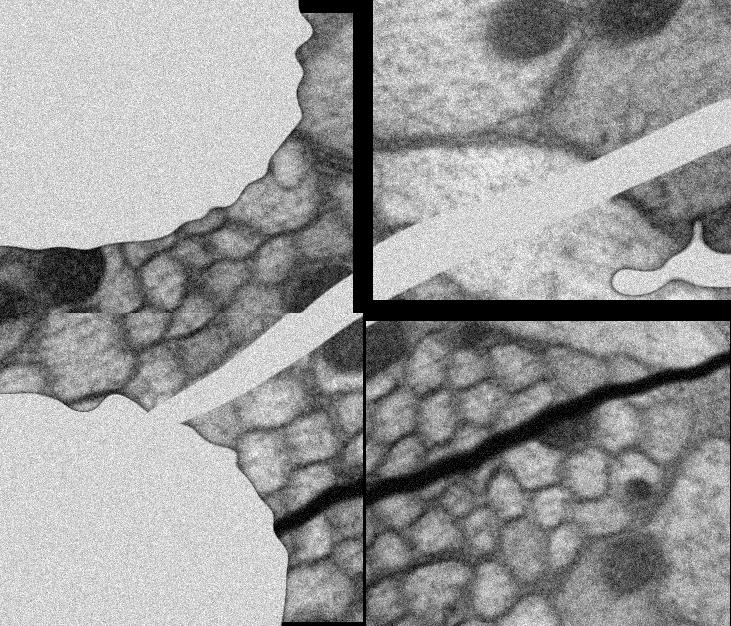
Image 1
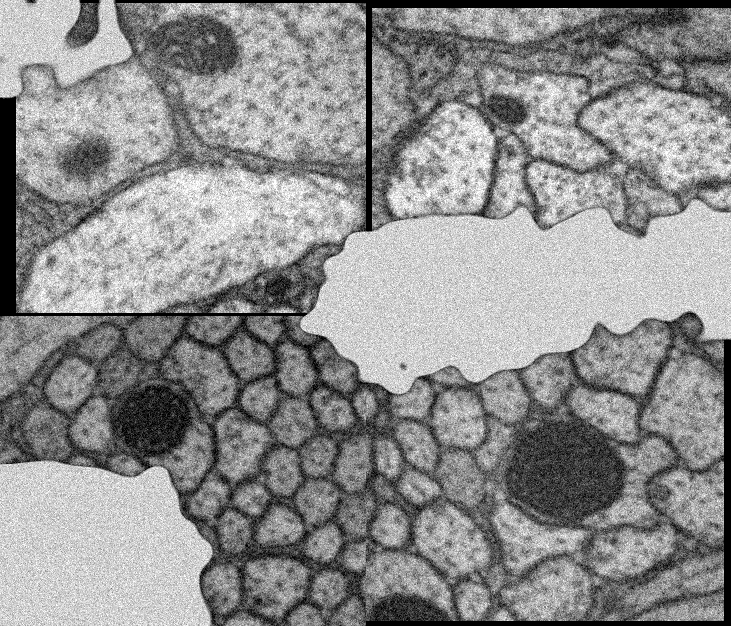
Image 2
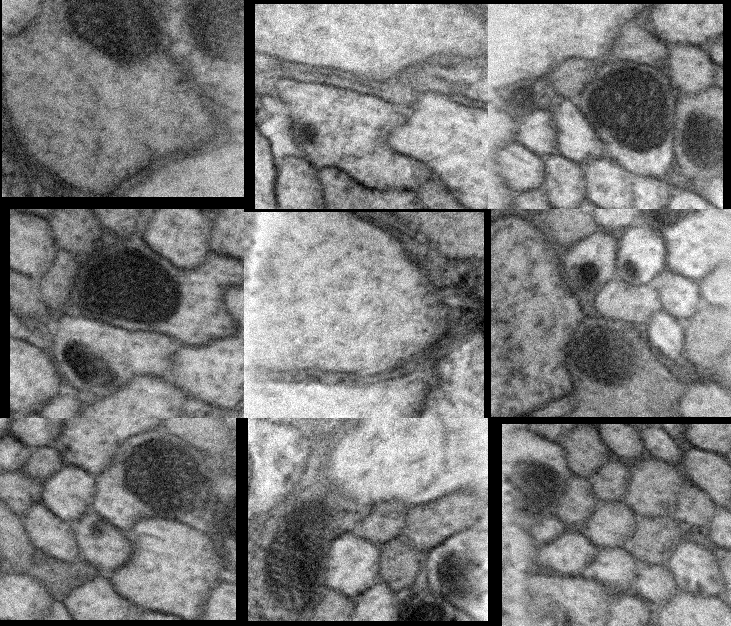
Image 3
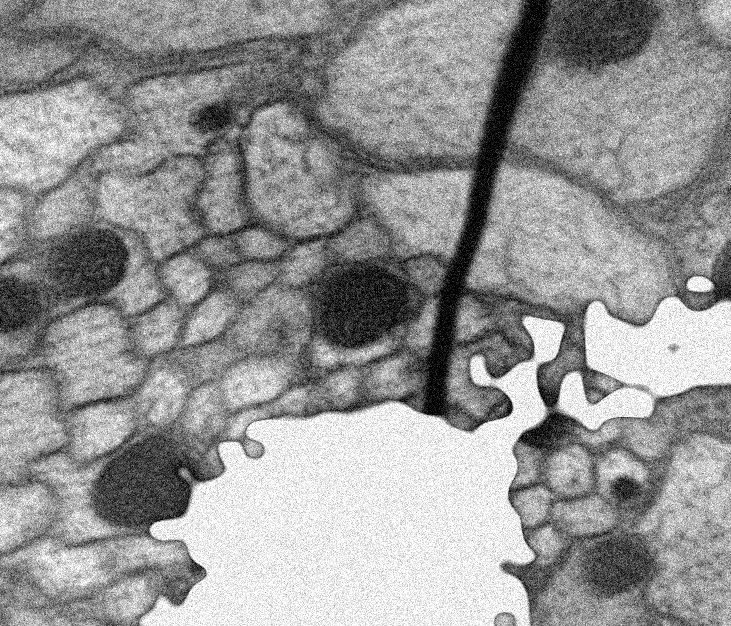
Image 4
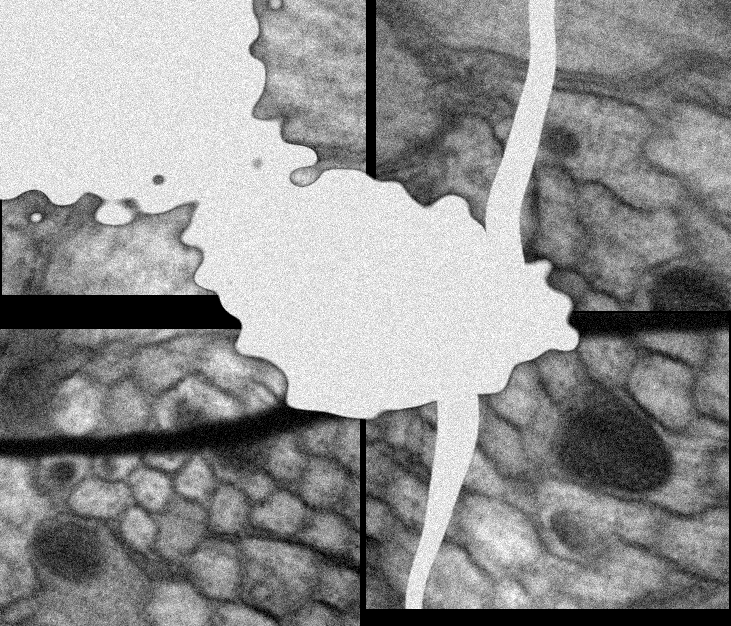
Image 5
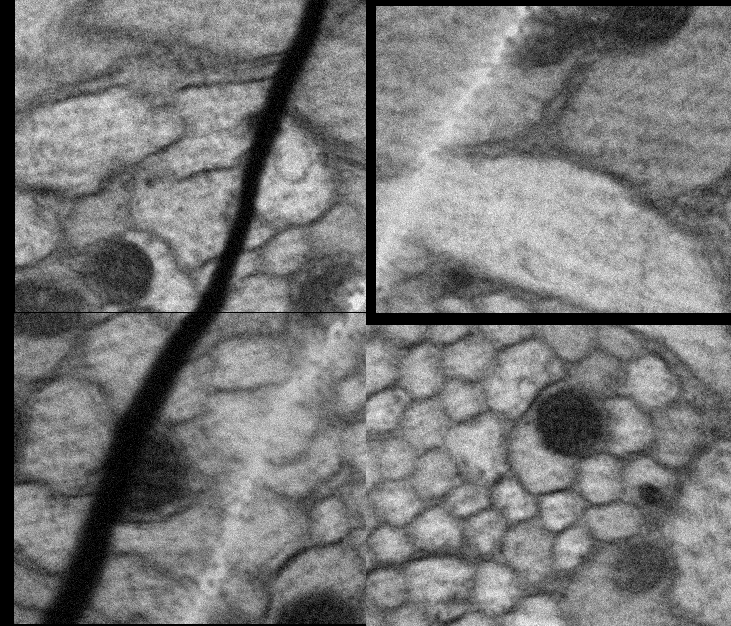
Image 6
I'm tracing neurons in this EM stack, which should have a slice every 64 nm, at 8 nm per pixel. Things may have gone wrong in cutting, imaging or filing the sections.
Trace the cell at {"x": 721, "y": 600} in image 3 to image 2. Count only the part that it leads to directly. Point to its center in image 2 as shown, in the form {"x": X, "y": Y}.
{"x": 409, "y": 616}

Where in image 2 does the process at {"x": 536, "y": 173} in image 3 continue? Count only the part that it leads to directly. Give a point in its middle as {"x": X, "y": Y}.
{"x": 252, "y": 360}

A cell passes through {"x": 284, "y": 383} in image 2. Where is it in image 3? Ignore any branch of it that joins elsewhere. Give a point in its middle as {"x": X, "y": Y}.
{"x": 565, "y": 186}

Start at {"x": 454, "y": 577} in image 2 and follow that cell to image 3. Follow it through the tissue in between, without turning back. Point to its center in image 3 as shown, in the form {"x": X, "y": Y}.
{"x": 26, "y": 377}

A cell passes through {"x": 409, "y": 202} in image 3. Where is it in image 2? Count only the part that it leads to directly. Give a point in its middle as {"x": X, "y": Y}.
{"x": 573, "y": 206}

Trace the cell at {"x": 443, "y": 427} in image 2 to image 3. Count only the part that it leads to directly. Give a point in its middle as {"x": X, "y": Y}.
{"x": 27, "y": 242}

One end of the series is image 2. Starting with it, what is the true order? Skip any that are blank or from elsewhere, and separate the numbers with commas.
2, 6, 1, 4, 5, 3

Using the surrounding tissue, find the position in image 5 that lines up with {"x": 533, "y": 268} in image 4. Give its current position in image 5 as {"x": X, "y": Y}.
{"x": 164, "y": 273}

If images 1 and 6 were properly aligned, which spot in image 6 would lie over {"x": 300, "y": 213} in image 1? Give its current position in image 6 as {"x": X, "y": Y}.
{"x": 307, "y": 208}

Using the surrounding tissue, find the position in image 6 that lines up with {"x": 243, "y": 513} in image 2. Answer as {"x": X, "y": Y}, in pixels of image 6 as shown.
{"x": 481, "y": 512}

